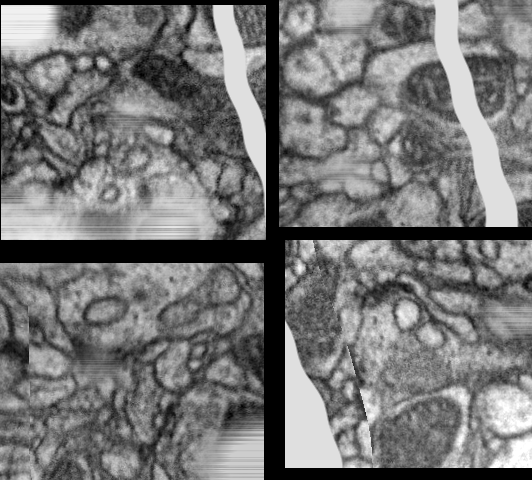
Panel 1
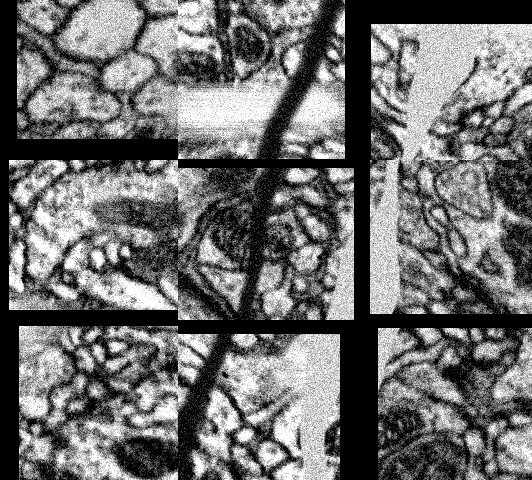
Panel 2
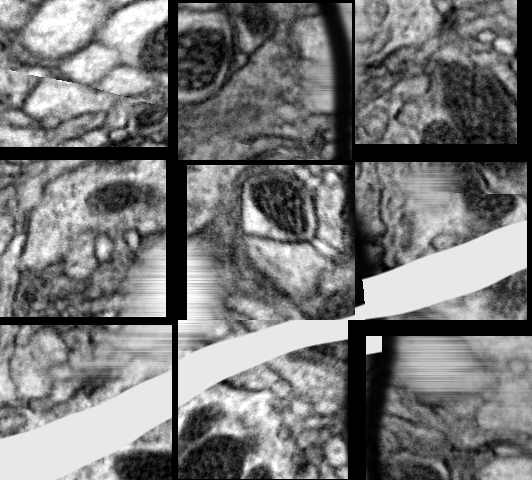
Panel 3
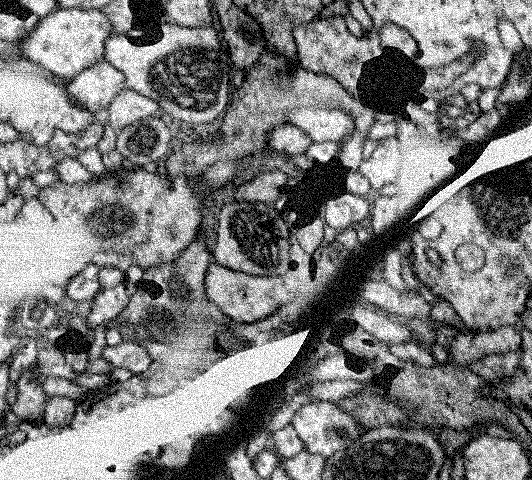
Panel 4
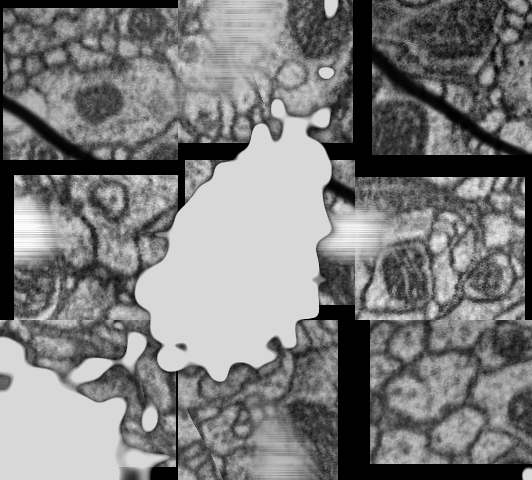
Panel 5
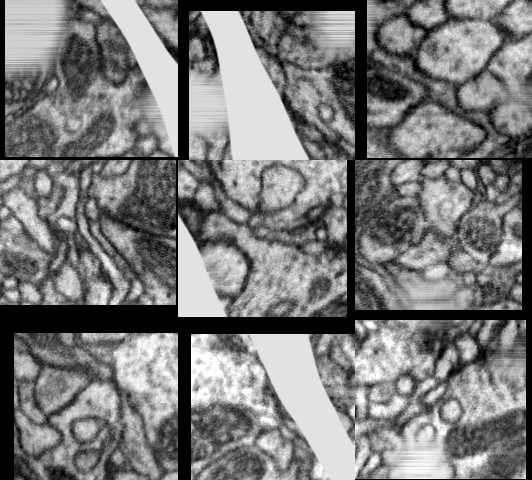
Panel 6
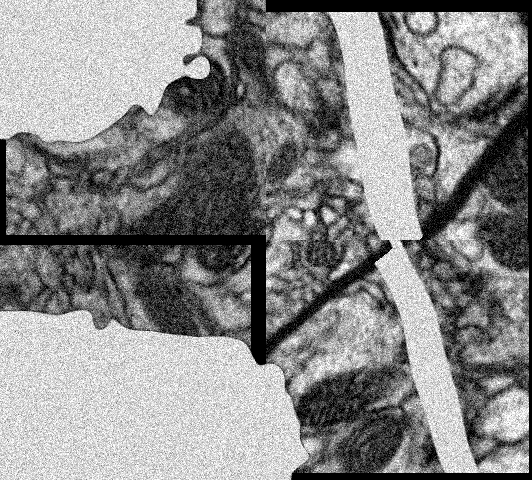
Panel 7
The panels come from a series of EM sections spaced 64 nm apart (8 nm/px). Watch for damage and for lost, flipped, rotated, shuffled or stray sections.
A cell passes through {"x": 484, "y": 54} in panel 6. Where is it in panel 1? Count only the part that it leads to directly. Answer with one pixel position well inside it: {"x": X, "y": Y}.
{"x": 331, "y": 61}

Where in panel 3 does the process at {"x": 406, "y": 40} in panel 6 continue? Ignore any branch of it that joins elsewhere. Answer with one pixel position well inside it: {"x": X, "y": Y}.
{"x": 7, "y": 10}

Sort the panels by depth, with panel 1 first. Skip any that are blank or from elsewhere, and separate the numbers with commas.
1, 5, 4, 3, 2, 7, 6

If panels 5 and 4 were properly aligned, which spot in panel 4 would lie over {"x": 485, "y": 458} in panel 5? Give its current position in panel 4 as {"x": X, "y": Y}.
{"x": 119, "y": 119}

